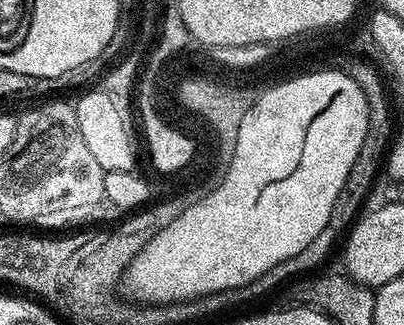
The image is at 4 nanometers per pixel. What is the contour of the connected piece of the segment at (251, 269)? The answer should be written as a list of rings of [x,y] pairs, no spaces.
[[[327,68],[324,72],[307,72],[304,76],[295,76],[292,80],[287,80],[284,84],[275,84],[271,89],[260,91],[259,97],[250,110],[245,114],[241,121],[240,129],[237,133],[236,149],[233,150],[232,160],[228,164],[220,182],[211,192],[205,194],[199,202],[189,206],[183,214],[173,218],[169,226],[165,226],[158,234],[143,247],[134,258],[127,263],[125,273],[125,288],[127,284],[126,295],[132,301],[138,302],[143,306],[158,306],[160,304],[179,304],[183,300],[196,300],[199,296],[208,296],[224,292],[230,288],[243,288],[249,282],[261,278],[273,266],[301,254],[321,230],[329,222],[333,214],[335,204],[339,200],[339,195],[343,189],[343,183],[349,178],[349,170],[353,170],[353,162],[357,162],[361,146],[367,137],[369,130],[369,114],[373,110],[373,104],[367,101],[367,92],[360,81],[354,80],[345,70],[334,72]]]

